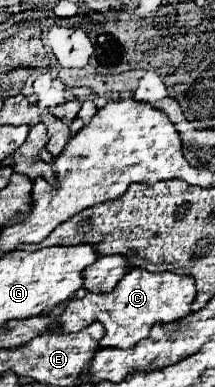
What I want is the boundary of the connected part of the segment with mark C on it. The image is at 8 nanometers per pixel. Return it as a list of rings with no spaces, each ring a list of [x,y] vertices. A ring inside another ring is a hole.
[[[134,268],[116,284],[110,294],[86,292],[84,298],[72,298],[66,310],[56,318],[62,332],[78,332],[90,326],[94,320],[104,324],[106,332],[100,340],[100,348],[134,348],[142,338],[150,334],[156,322],[176,322],[190,314],[192,300],[196,296],[196,286],[190,276],[178,276],[172,272],[152,274],[144,268]]]

